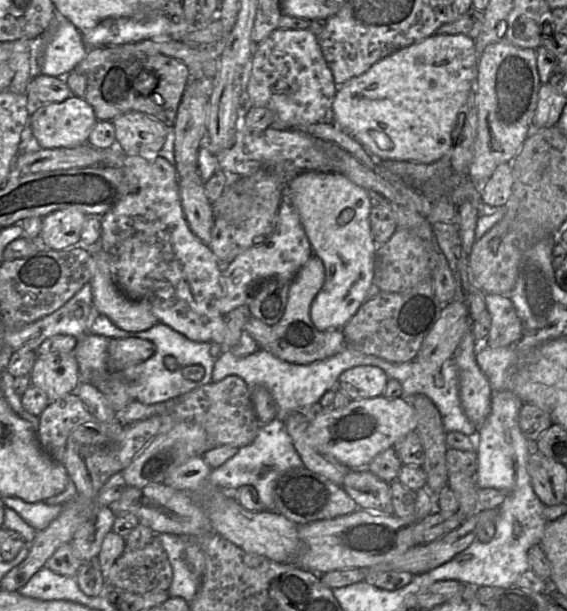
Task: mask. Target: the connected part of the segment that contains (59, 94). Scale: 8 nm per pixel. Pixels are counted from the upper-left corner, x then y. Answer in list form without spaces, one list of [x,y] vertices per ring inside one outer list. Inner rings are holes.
[[[36,74],[27,87],[29,115],[47,103],[63,102],[72,95],[64,78]]]

